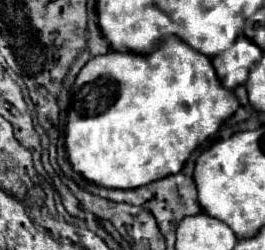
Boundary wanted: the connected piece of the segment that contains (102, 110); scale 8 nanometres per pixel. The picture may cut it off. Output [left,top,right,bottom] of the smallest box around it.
[65,37,239,189]

